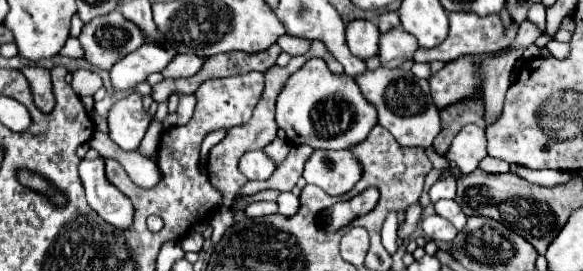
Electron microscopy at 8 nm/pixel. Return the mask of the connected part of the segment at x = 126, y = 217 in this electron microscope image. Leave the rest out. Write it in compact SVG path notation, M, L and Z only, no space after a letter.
M97 157L93 161L83 159L79 165L79 175L87 193L89 205L111 225L121 231L133 227L133 203L115 189L105 177L105 159Z

